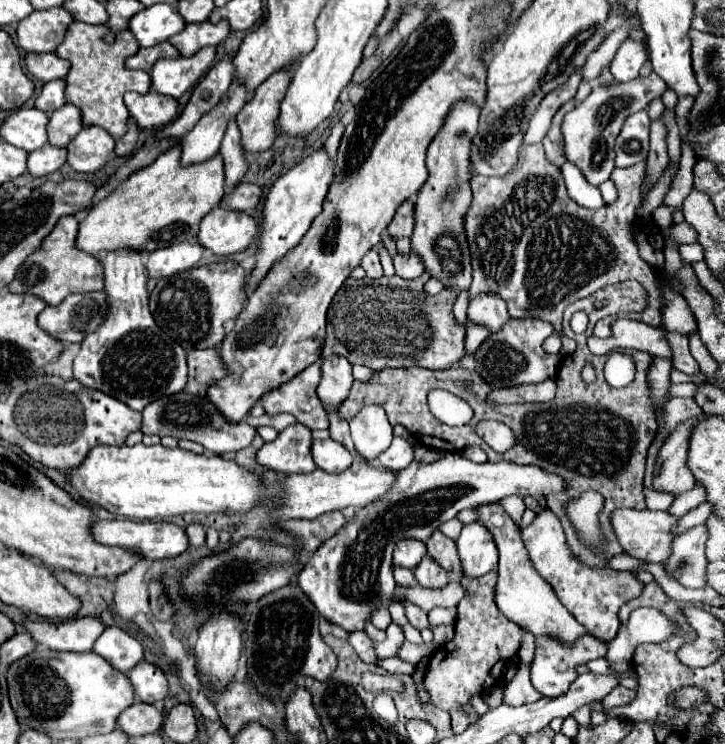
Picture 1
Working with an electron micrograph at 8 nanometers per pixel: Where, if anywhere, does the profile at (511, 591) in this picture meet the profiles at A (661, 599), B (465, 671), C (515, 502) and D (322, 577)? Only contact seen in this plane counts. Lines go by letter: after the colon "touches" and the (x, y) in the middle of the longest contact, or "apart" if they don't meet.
A: apart
B: touches (498, 607)
C: touches (512, 520)
D: touches (485, 503)

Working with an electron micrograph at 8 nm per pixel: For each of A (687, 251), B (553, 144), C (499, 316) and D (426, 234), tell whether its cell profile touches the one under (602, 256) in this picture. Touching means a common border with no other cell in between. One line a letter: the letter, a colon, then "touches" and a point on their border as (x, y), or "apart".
A: apart
B: touches (547, 159)
C: touches (499, 296)
D: touches (465, 233)

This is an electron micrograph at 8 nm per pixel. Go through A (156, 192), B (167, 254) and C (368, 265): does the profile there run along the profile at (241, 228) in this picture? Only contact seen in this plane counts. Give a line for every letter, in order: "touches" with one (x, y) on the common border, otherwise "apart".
A: touches (202, 218)
B: touches (200, 245)
C: apart

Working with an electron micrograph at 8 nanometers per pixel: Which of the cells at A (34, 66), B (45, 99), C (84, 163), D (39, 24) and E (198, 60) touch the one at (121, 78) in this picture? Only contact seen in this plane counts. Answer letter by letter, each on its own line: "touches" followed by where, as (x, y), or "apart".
A: touches (64, 59)
B: touches (65, 90)
C: touches (103, 128)
D: touches (63, 37)
E: touches (151, 80)

